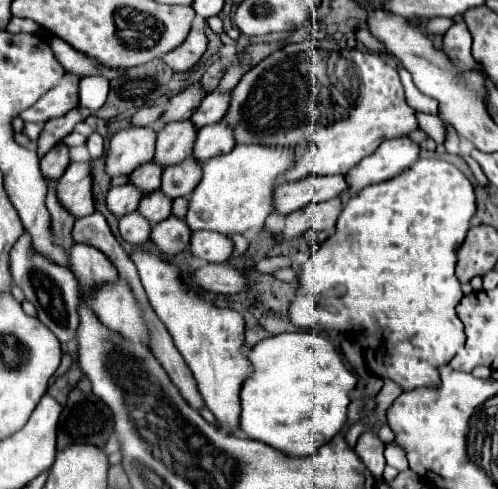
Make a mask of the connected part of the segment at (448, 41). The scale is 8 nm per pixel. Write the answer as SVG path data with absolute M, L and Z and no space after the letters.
M457 21L451 25L451 29L443 37L443 49L453 57L453 61L459 65L459 69L467 69L467 65L475 65L475 69L481 71L481 65L475 63L471 57L471 33L463 21Z

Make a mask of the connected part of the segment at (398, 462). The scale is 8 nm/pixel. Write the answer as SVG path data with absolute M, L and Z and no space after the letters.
M394 442L386 444L384 457L387 465L395 467L399 471L406 470L409 467L405 452Z

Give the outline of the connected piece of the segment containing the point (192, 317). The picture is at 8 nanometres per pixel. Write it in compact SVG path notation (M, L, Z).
M133 251L129 257L141 275L141 283L145 287L153 311L167 327L175 347L193 371L199 391L203 393L205 405L219 419L221 429L233 433L239 427L241 415L239 391L243 381L251 375L251 363L247 355L241 351L241 347L245 345L243 315L233 309L217 309L213 303L191 291L189 285L181 279L181 269L161 259L157 253Z

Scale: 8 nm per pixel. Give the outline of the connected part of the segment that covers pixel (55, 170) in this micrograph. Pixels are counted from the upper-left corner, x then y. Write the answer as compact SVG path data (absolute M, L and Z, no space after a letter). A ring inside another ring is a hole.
M57 143L43 159L41 159L41 173L45 179L59 179L67 165L71 163L69 159L69 147L65 143Z

